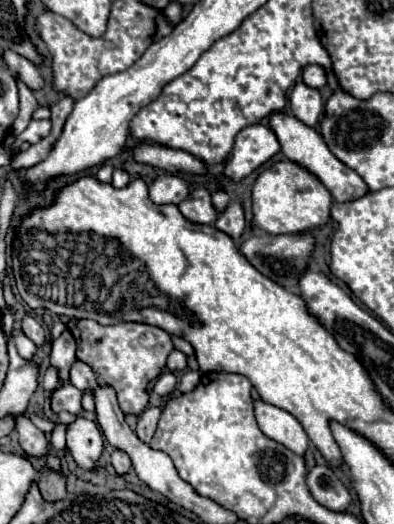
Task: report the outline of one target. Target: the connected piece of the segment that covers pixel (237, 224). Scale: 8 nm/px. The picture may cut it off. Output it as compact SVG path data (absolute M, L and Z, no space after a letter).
M229 203L217 217L215 221L215 227L223 233L227 233L229 237L233 239L239 239L241 233L245 231L247 227L247 221L245 221L245 209L241 203Z

